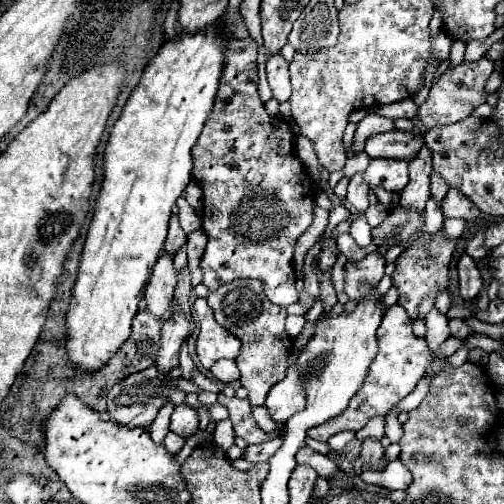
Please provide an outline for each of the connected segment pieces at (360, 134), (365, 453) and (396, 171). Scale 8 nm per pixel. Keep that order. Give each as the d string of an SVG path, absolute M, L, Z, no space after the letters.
M369 113L365 115L359 123L357 123L357 131L355 131L355 137L353 137L353 153L357 155L357 143L365 143L369 137L373 135L379 135L379 133L385 133L385 131L391 131L393 129L393 121L387 119L387 117L381 117L381 115L375 115L375 113Z
M373 439L363 441L363 451L361 451L363 465L371 465L371 471L383 471L383 467L379 467L383 457L385 457L385 449L381 447L379 441Z
M371 159L369 171L363 173L369 187L381 187L391 193L399 193L409 183L407 161L397 159Z

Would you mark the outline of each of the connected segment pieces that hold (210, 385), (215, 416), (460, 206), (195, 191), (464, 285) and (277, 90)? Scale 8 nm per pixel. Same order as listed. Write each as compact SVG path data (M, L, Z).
M193 369L193 371L191 371L191 381L193 381L199 389L203 389L203 391L215 391L215 393L219 391L217 385L215 385L215 381L211 381L209 377L205 377L199 369Z
M199 403L199 407L203 407L203 409L207 409L209 411L209 419L213 421L213 423L219 423L219 421L223 421L223 419L227 419L229 417L229 411L221 405L221 403L213 403L213 405L201 405Z
M449 189L447 197L441 205L441 211L445 217L459 217L465 221L475 221L479 215L475 203L469 203L469 199L465 199L465 195L461 195L455 189Z
M190 182L186 189L186 200L195 209L197 209L202 203L202 189L196 182Z
M463 253L461 259L459 259L459 265L457 265L457 271L459 271L459 293L465 301L473 301L481 287L483 287L483 279L481 279L481 273L475 265L475 261Z
M271 55L267 61L267 81L273 91L273 99L279 103L291 97L291 79L287 65L289 63L283 59L283 55Z

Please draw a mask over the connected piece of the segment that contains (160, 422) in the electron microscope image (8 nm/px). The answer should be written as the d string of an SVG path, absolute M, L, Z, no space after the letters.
M165 403L165 407L161 407L157 419L155 419L153 425L149 427L149 433L151 433L151 439L153 439L153 441L161 443L161 441L165 439L165 435L169 433L169 417L171 417L171 413L173 413L173 407L175 407L175 405L171 405L171 403L167 405L167 403Z

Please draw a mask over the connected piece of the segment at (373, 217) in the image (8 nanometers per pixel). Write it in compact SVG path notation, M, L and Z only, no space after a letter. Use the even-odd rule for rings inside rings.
M379 203L379 207L375 207L375 205L369 207L369 209L365 211L365 217L367 217L367 223L369 223L371 227L377 227L377 225L381 225L381 223L385 221L387 213L389 213L389 209Z

